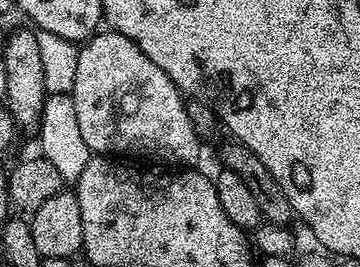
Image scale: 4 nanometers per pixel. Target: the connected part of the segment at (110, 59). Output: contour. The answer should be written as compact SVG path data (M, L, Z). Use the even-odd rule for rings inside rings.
M103 30L79 48L71 95L81 136L92 153L111 156L114 155L113 152L143 150L163 162L168 162L171 165L168 167L171 168L191 168L196 165L201 135L189 120L183 91L127 36L112 30Z

